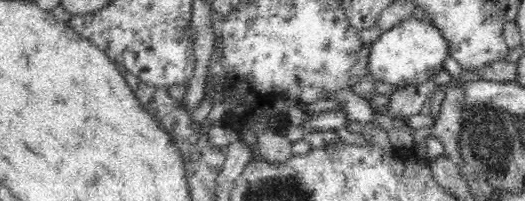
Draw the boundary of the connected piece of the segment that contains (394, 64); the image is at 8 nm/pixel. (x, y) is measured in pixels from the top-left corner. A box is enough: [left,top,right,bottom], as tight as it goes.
[369,17,451,87]

